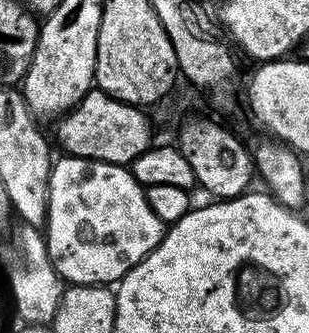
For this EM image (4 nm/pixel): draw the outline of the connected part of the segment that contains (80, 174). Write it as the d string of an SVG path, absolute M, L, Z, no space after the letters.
M64 154L51 164L47 182L47 221L45 240L48 259L59 277L71 285L115 285L124 279L163 239L165 225L149 209L147 192L133 177L130 166L106 163L100 159L82 159Z

